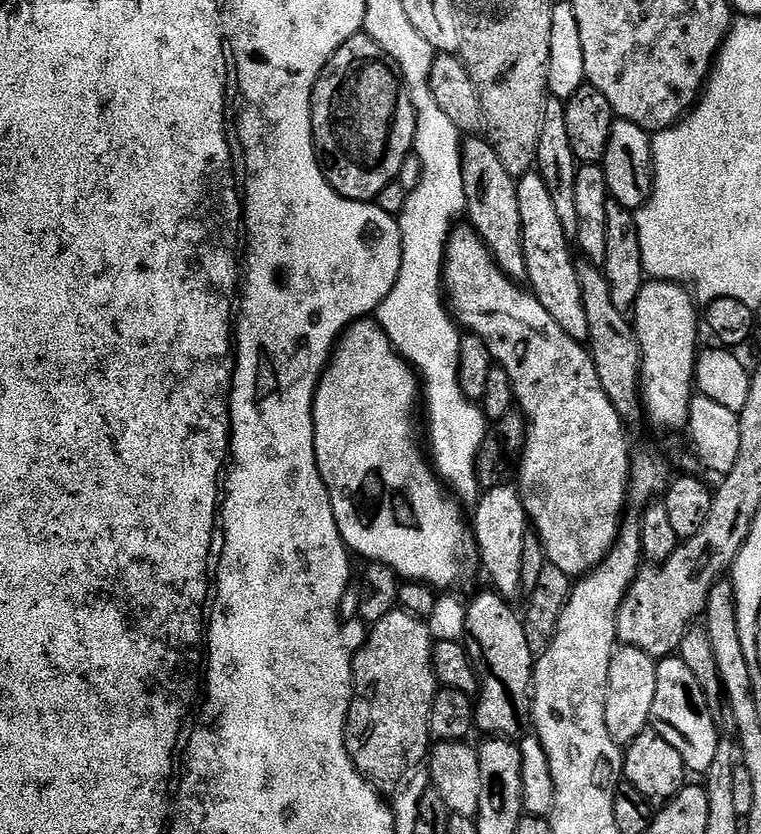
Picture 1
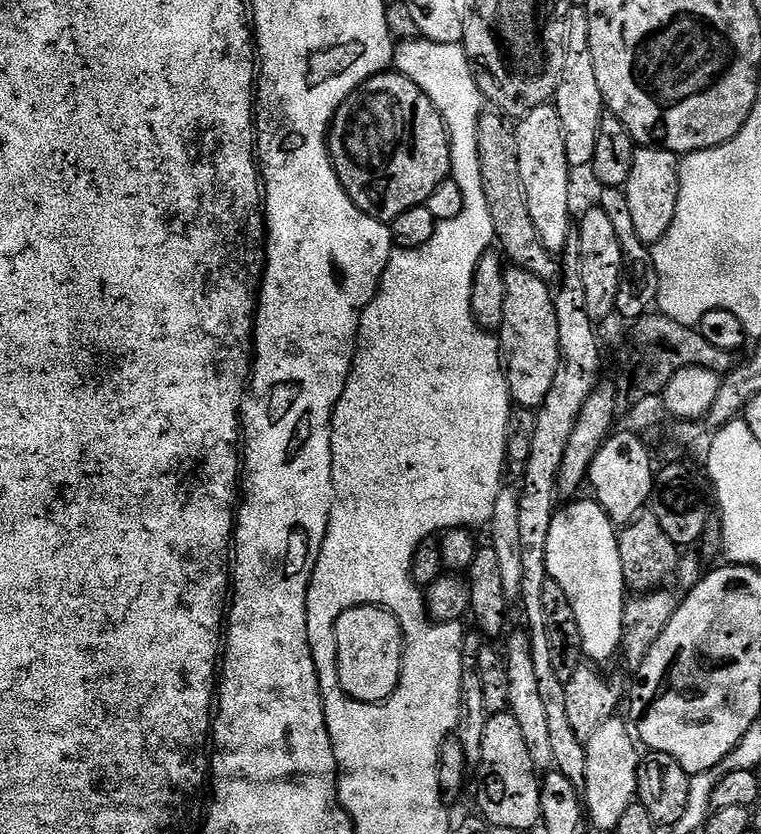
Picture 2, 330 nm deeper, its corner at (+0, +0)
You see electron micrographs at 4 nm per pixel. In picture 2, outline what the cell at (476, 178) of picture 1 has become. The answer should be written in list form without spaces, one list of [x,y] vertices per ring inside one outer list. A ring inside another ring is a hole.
[[[509,267],[504,274],[506,307],[502,310],[502,326],[498,339],[506,357],[508,393],[519,407],[539,410],[554,386],[554,374],[560,365],[558,318],[554,314],[554,292],[549,281],[526,270]]]

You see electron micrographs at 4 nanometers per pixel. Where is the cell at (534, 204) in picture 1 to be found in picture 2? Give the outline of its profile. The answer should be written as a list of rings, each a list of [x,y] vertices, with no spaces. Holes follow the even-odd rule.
[[[546,103],[519,117],[514,131],[518,146],[518,170],[524,187],[524,201],[526,210],[530,210],[530,219],[534,221],[534,230],[538,230],[538,238],[542,238],[542,246],[546,246],[548,252],[563,253],[566,238],[570,238],[574,230],[574,212],[572,216],[573,173],[566,162],[562,118],[558,118],[556,107]]]

